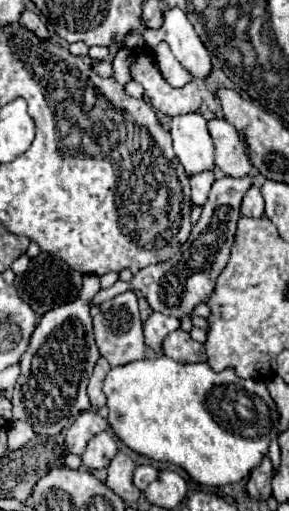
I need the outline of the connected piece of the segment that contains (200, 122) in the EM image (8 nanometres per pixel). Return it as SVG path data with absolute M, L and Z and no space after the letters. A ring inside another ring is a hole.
M199 112L173 116L169 124L175 156L187 174L215 170L213 140L207 132L207 120Z

